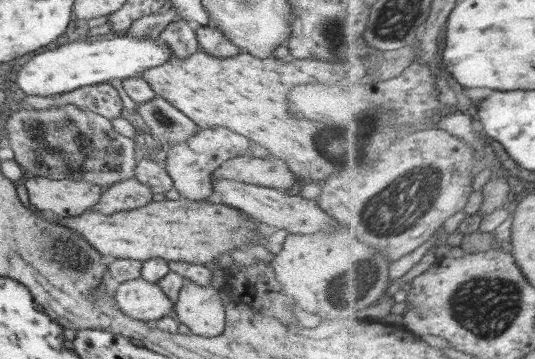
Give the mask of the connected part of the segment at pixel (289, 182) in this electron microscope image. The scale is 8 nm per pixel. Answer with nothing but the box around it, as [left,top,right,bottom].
[213,154,297,190]

